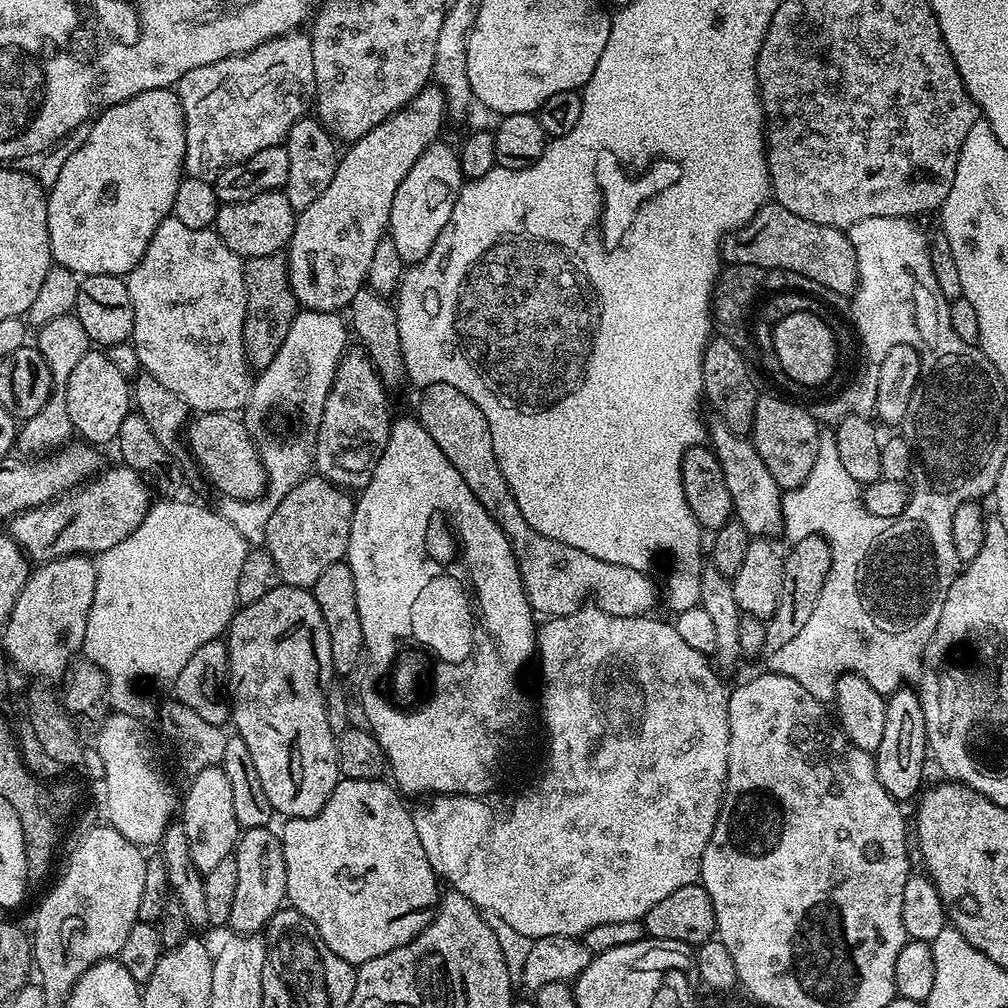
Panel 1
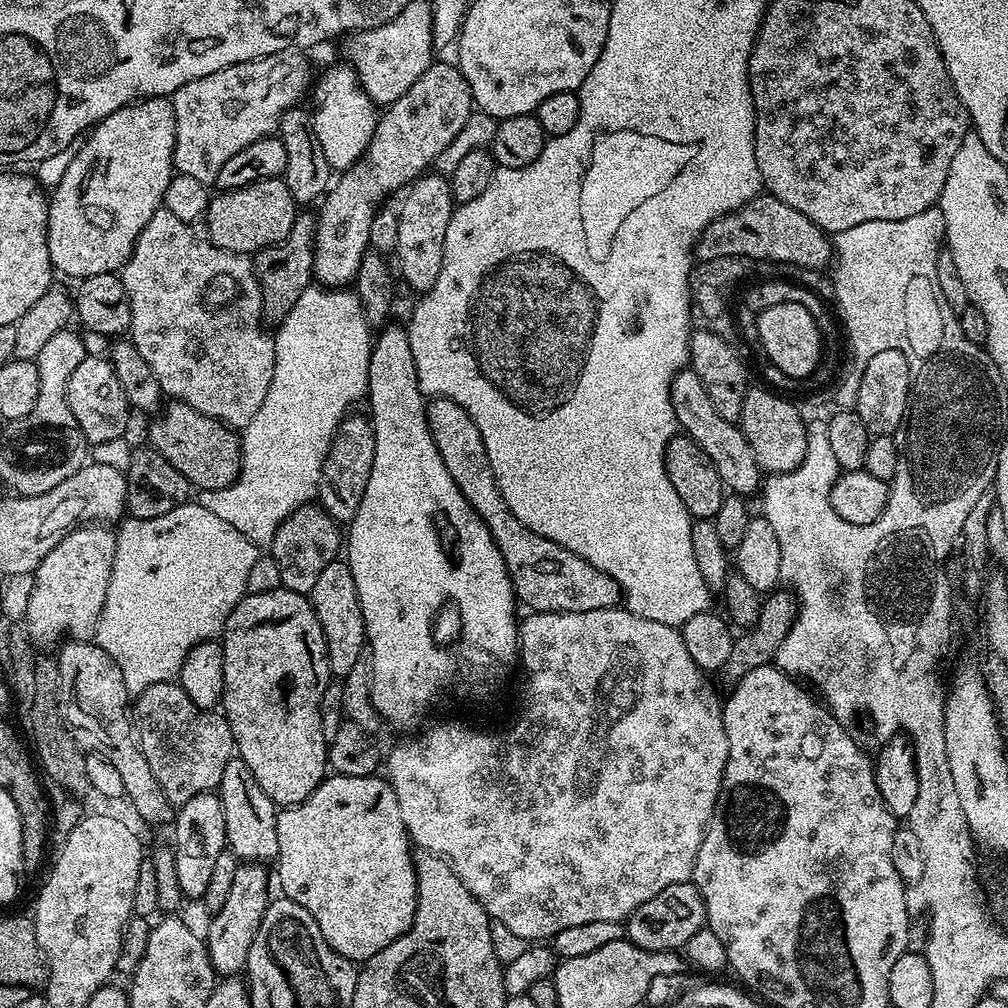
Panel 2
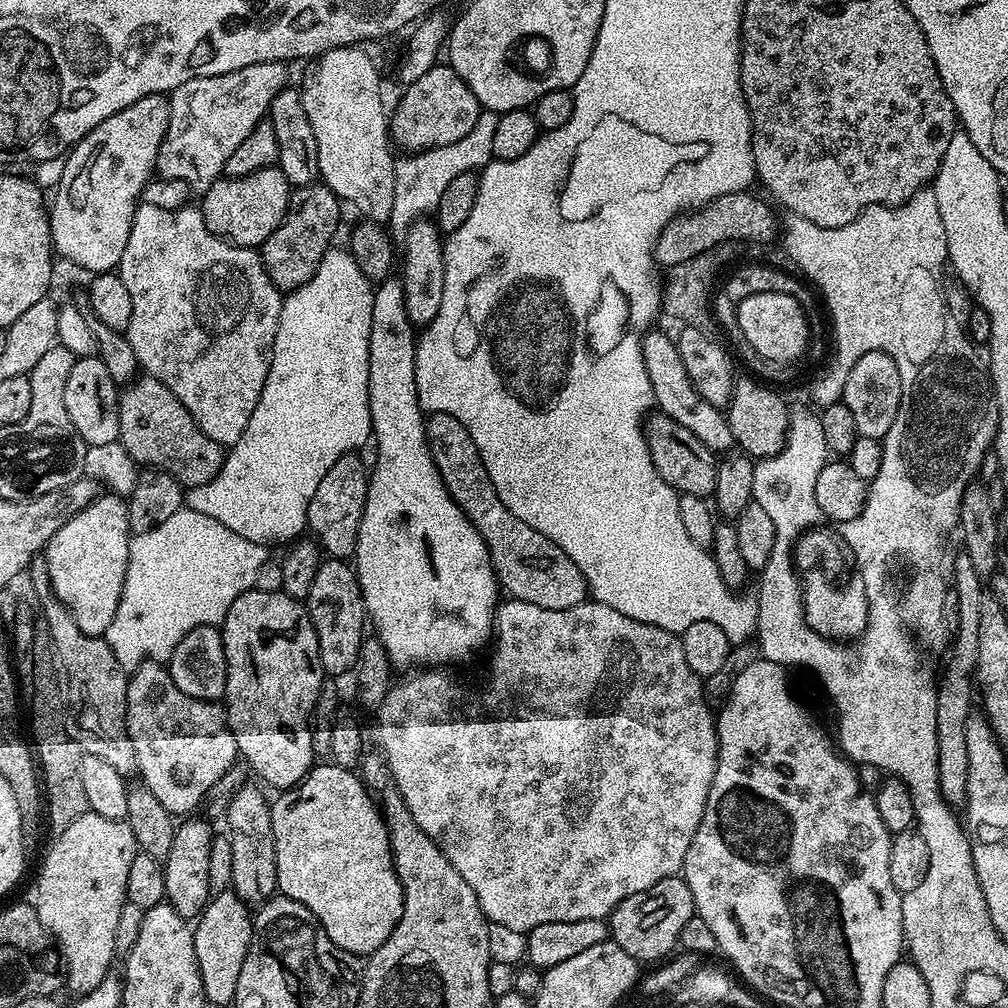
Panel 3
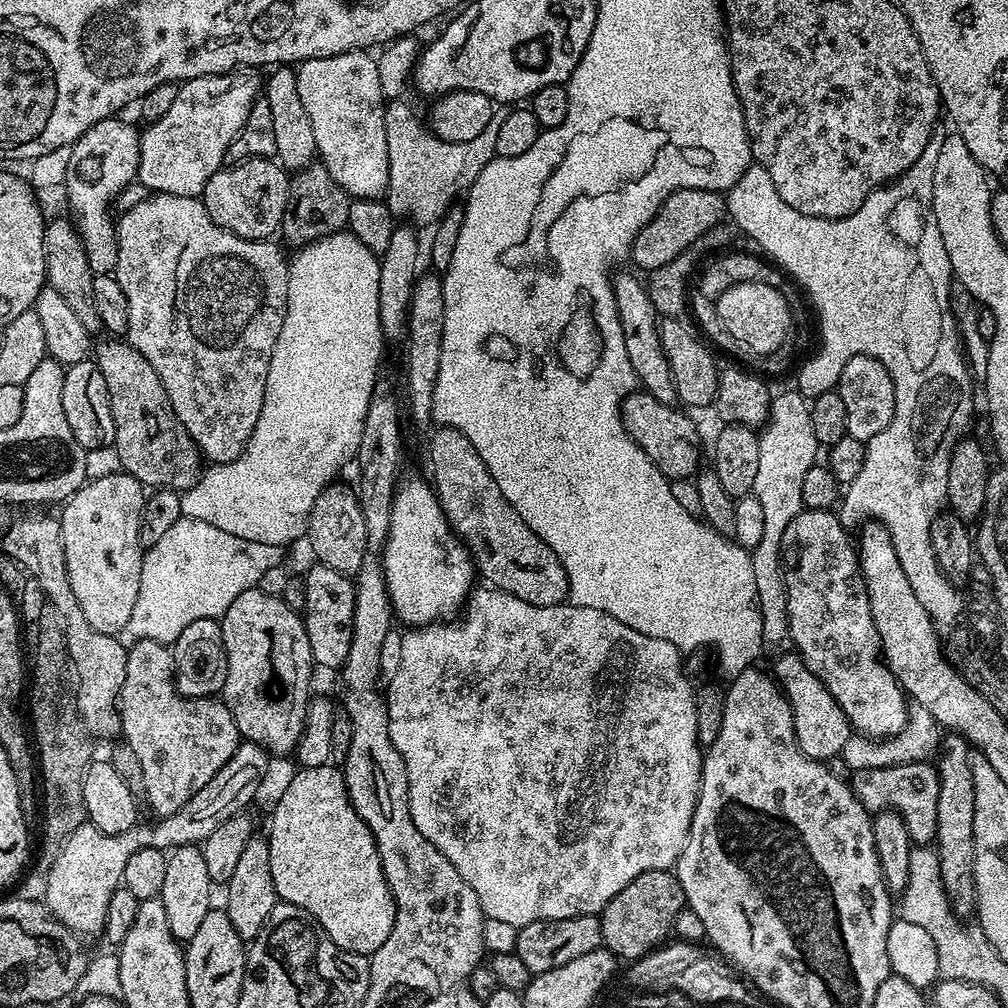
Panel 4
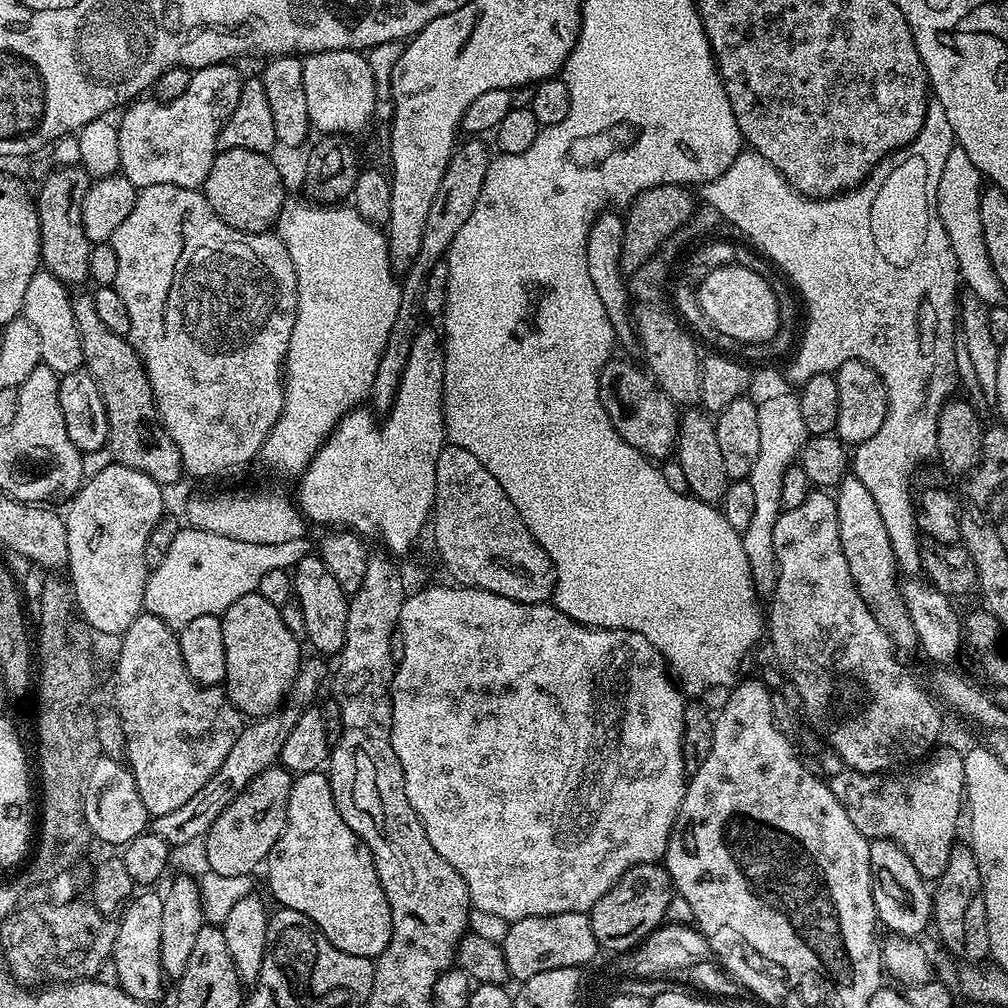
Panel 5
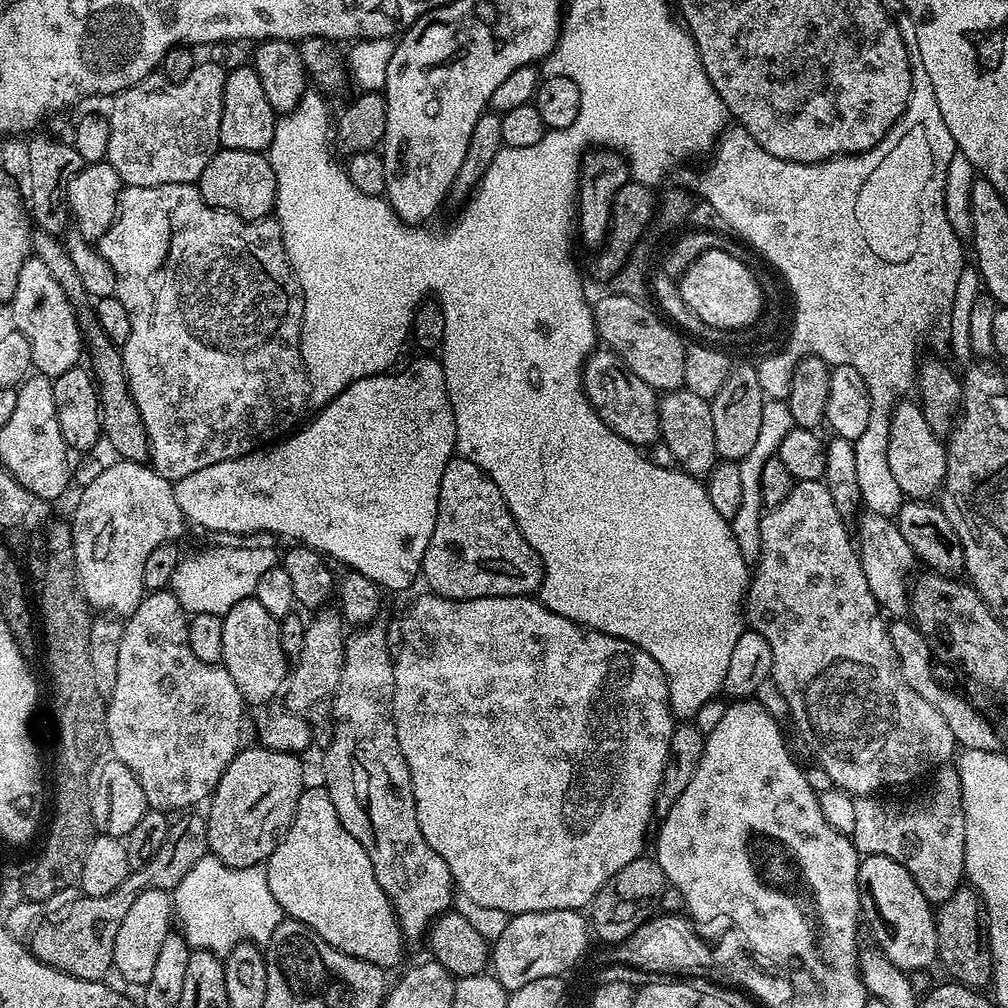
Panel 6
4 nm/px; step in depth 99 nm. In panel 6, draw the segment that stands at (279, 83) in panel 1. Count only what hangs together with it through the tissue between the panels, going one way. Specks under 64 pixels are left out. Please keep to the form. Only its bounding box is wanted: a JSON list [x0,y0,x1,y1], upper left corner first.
[107,63,226,186]

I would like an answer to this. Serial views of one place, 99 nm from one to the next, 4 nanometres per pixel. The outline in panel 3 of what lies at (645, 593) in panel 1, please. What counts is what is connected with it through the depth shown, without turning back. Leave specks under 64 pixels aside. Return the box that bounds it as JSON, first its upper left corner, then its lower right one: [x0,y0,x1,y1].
[426,412,590,610]

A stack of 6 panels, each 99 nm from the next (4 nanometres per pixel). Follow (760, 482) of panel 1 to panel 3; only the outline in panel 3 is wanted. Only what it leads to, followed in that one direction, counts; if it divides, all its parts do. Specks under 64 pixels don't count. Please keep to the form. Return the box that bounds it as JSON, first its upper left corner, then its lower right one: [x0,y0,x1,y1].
[640,331,734,453]

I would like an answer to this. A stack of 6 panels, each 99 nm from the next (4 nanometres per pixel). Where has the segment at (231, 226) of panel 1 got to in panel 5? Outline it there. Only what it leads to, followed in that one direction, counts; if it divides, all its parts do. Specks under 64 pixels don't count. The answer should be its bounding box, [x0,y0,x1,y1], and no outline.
[202,150,286,232]

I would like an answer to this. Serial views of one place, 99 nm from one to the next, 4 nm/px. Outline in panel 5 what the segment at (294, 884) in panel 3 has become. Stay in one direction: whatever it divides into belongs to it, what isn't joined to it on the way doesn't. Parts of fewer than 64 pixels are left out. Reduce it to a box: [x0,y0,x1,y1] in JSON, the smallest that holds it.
[266,771,392,958]

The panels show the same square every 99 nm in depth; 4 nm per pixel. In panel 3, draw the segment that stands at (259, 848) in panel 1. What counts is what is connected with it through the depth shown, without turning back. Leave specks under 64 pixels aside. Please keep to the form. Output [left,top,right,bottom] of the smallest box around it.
[192,890,254,1005]

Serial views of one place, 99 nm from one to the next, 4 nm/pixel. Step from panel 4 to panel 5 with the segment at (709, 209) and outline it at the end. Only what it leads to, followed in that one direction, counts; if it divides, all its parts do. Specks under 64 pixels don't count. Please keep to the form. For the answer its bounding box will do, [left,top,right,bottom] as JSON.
[620,184,694,274]

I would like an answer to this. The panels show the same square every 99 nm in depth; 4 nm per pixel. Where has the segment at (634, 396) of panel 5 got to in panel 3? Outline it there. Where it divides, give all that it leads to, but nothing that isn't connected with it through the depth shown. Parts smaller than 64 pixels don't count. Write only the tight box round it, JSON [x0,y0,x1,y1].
[644,410,717,498]

